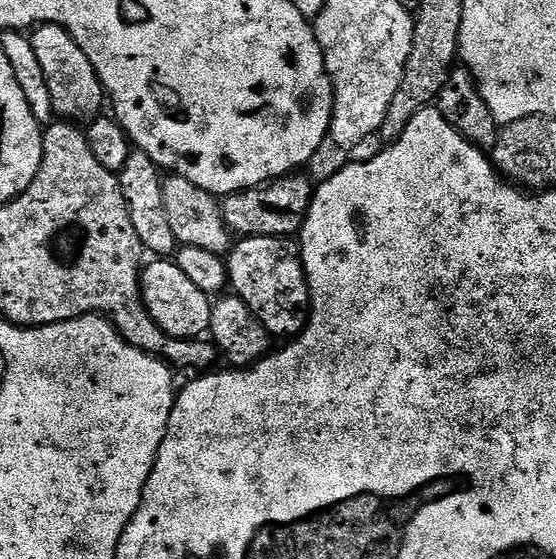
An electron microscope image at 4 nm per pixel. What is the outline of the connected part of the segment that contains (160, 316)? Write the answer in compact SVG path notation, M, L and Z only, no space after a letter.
M154 259L140 274L142 300L152 319L169 337L198 339L210 328L211 298L173 260Z

